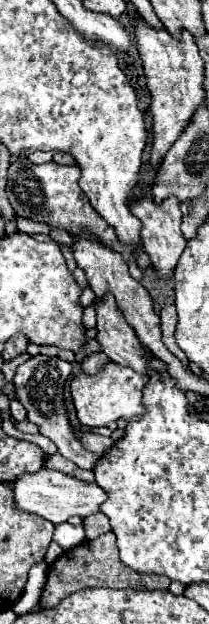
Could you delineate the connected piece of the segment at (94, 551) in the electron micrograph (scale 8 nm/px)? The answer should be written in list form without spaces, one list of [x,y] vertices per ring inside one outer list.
[[[103,534],[95,540],[87,540],[71,550],[67,550],[63,556],[59,556],[47,574],[45,590],[41,596],[41,606],[43,608],[53,608],[57,606],[65,596],[81,590],[81,588],[113,588],[134,590],[167,590],[169,588],[169,578],[153,576],[153,574],[133,574],[121,560],[119,560],[119,550],[115,544],[115,534]]]

